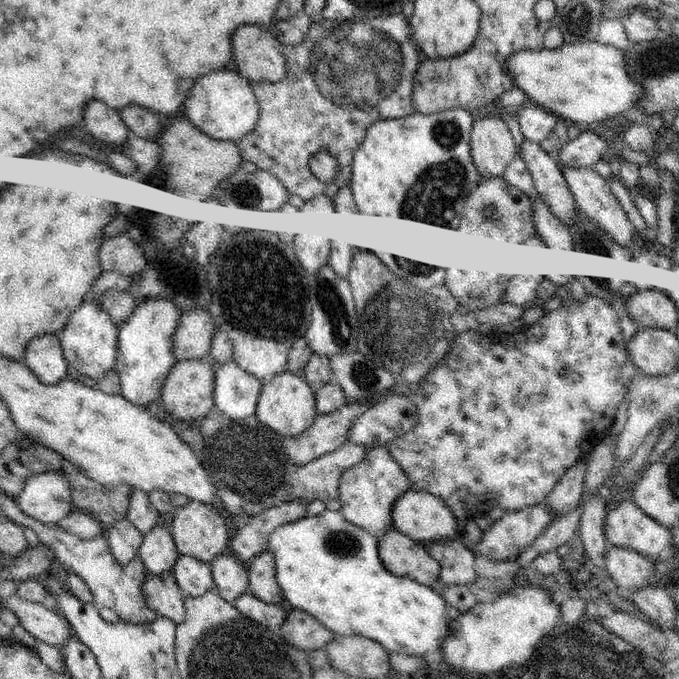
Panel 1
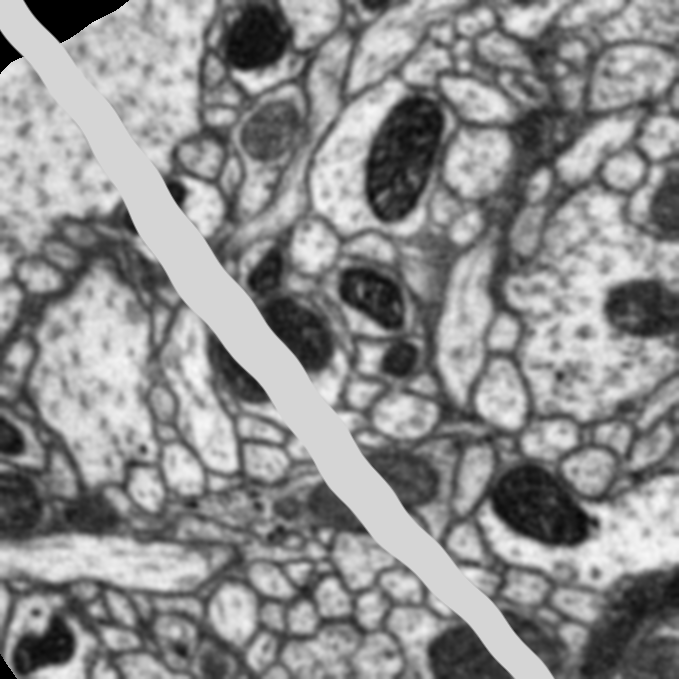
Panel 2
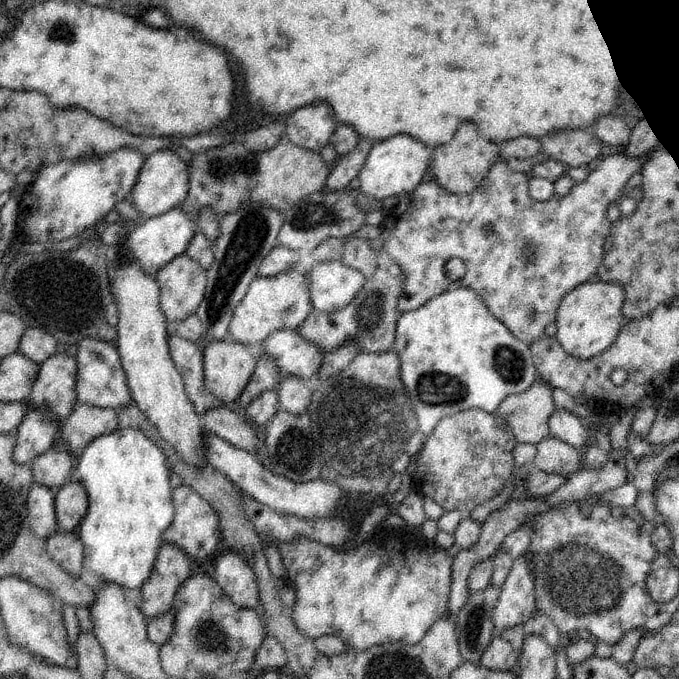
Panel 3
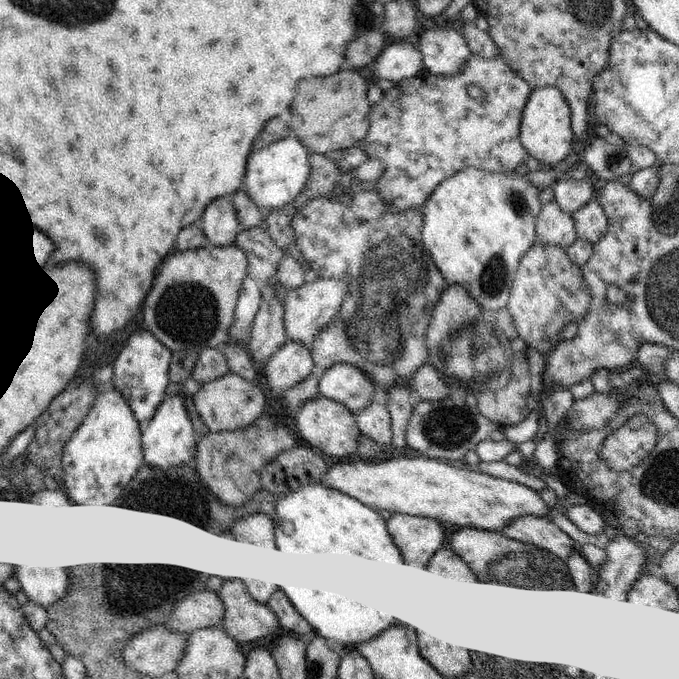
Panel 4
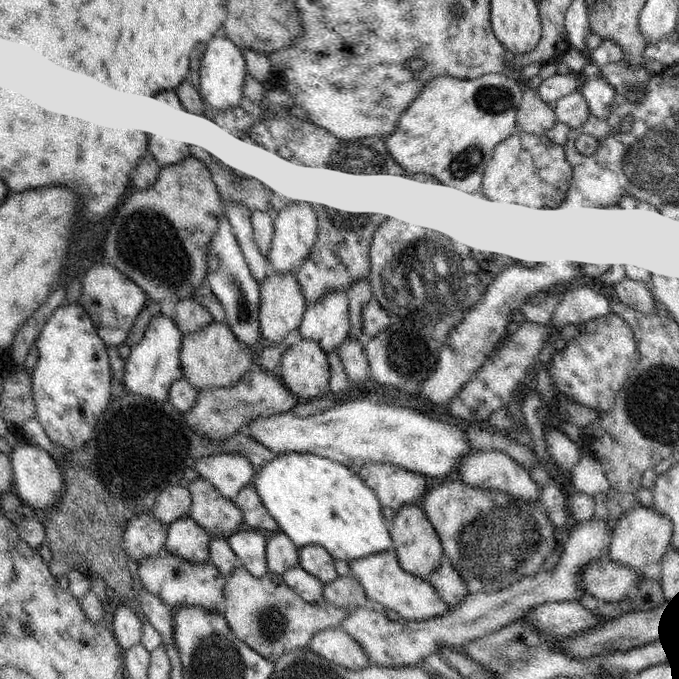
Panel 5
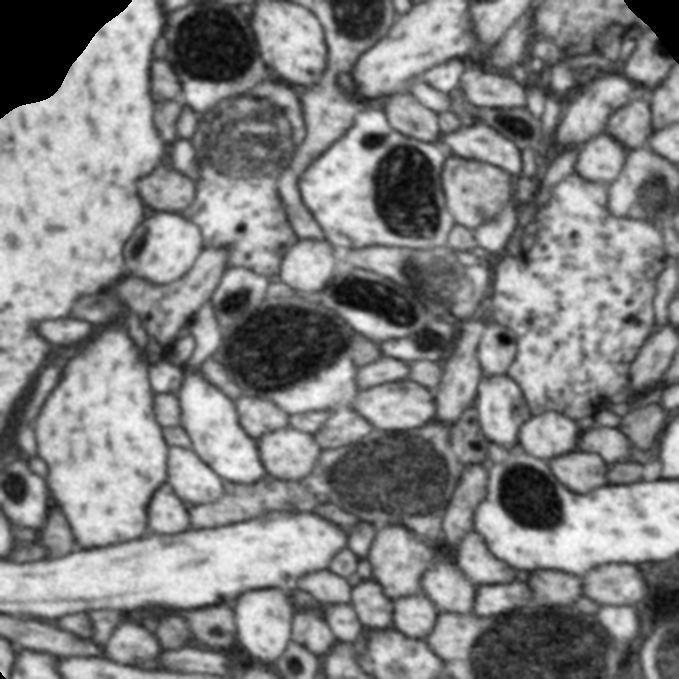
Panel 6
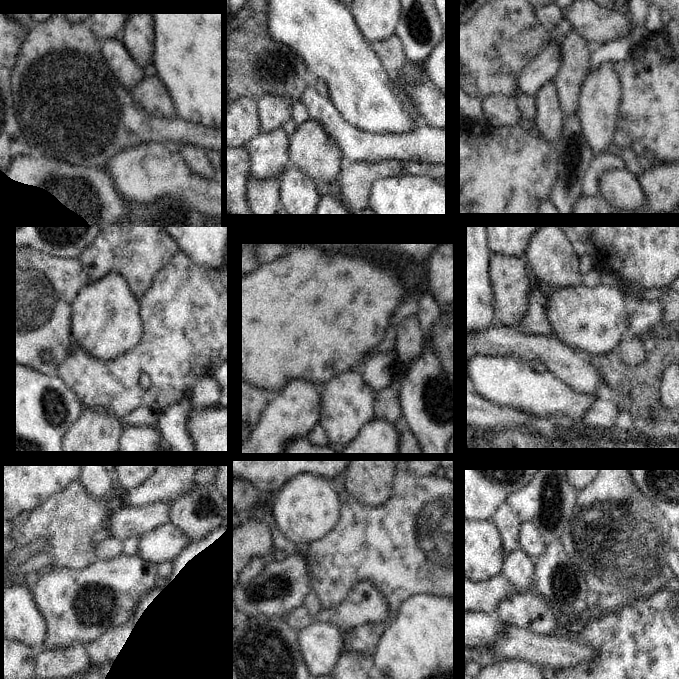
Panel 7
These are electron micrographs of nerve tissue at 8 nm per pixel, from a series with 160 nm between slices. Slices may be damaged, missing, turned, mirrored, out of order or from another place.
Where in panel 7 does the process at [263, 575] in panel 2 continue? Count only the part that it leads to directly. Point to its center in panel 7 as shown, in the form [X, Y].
[276, 111]

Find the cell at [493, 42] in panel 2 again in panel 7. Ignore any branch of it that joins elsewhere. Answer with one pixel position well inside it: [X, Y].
[599, 101]

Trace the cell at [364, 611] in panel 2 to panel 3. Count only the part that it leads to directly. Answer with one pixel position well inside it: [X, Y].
[37, 433]

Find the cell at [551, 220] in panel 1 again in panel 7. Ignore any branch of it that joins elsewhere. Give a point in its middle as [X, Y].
[549, 119]

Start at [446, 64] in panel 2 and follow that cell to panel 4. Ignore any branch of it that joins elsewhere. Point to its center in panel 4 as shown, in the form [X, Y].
[553, 226]

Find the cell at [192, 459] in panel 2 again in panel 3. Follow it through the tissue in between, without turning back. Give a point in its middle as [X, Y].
[163, 185]

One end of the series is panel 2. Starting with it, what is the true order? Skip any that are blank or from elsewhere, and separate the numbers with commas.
2, 6, 1, 7, 3, 5, 4

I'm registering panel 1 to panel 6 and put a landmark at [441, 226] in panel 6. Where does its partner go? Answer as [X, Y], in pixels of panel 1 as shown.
[434, 273]

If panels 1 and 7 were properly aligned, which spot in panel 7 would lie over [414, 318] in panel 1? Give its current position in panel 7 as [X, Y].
[642, 541]

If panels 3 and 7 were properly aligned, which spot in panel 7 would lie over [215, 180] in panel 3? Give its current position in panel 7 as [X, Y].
[380, 384]

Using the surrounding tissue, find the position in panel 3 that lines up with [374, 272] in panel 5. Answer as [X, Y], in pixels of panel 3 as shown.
[336, 382]

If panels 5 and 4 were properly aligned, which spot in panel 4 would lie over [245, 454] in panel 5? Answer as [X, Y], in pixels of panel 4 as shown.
[279, 509]

